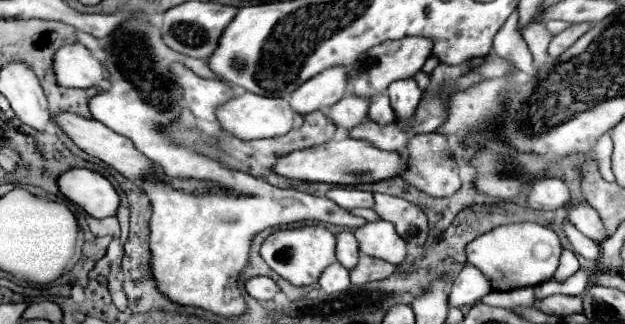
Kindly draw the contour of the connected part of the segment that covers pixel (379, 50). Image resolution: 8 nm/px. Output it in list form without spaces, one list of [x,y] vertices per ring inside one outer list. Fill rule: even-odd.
[[[406,37],[402,41],[386,41],[378,47],[372,47],[354,63],[354,67],[348,69],[348,87],[350,87],[348,91],[368,99],[384,95],[390,83],[400,79],[412,79],[424,67],[430,49],[432,49],[432,41],[424,37]]]

